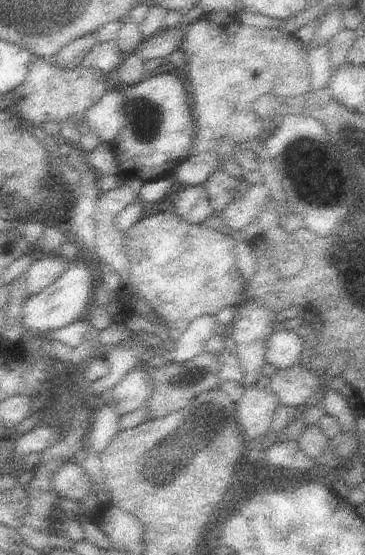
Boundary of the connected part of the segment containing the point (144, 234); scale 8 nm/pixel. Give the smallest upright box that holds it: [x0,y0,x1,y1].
[123,211,244,330]

